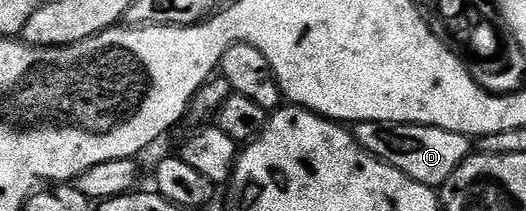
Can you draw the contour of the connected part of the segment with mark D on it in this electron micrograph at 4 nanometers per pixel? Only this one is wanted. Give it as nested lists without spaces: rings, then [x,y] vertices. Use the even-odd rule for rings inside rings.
[[[360,122],[355,125],[354,135],[367,152],[433,190],[447,184],[454,170],[458,170],[458,166],[462,166],[462,162],[474,152],[473,141],[461,132],[429,124],[386,124],[381,127],[379,124]]]

